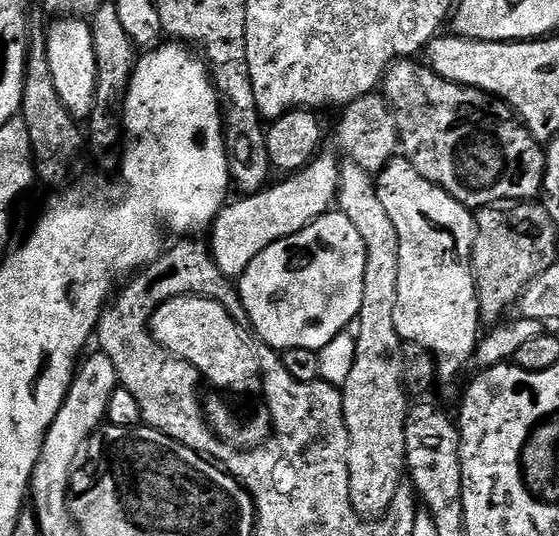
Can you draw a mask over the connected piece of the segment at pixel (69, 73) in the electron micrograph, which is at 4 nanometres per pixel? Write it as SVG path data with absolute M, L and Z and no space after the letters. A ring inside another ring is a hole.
M57 17L52 22L49 31L44 32L51 81L55 81L55 93L59 93L59 101L63 101L74 119L81 121L91 113L93 98L97 92L93 28L81 17Z

